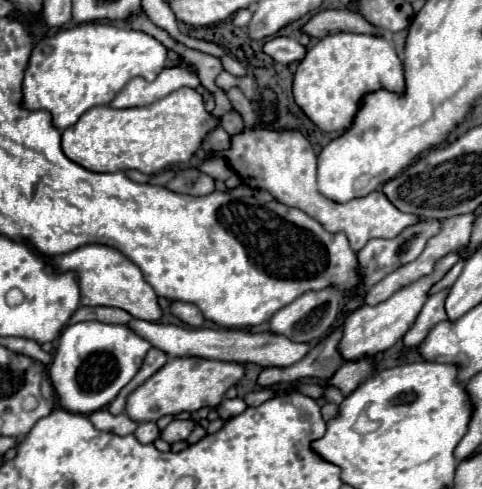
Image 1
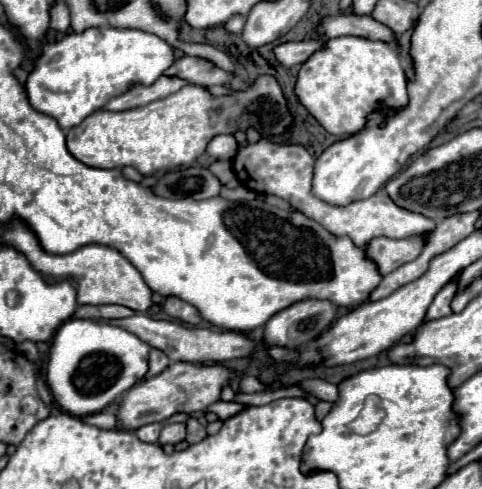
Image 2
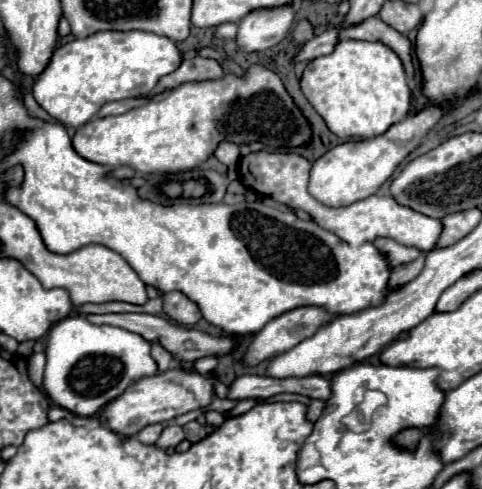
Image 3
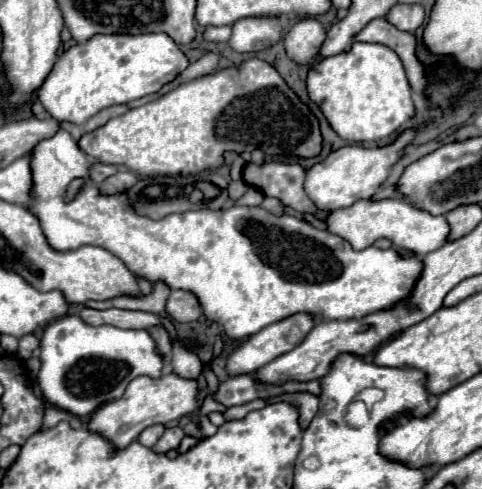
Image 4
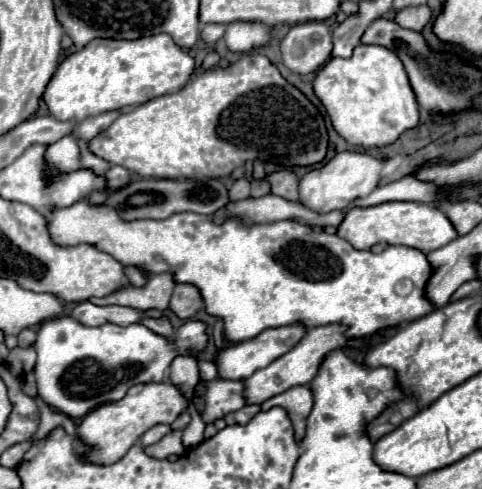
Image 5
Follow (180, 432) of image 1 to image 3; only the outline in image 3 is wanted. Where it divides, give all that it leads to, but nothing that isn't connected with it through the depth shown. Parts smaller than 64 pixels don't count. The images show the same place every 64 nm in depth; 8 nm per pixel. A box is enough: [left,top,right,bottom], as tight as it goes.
[156,424,184,450]

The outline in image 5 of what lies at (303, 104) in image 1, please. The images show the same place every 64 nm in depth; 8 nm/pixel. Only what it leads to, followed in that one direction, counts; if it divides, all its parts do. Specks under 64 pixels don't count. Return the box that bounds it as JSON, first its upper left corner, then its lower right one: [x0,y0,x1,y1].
[312,44,418,148]

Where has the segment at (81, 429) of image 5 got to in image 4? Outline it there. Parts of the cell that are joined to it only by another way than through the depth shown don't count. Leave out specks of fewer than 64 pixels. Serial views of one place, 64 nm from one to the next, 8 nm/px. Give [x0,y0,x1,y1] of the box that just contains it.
[88,372,200,448]

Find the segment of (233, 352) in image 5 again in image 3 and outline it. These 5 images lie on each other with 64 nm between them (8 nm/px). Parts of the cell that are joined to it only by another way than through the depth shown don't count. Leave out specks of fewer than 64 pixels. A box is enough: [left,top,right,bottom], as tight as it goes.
[244,306,330,366]

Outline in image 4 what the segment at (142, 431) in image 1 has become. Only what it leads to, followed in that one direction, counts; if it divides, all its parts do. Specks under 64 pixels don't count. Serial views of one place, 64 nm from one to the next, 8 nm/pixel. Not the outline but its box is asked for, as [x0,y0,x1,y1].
[138,424,164,448]

